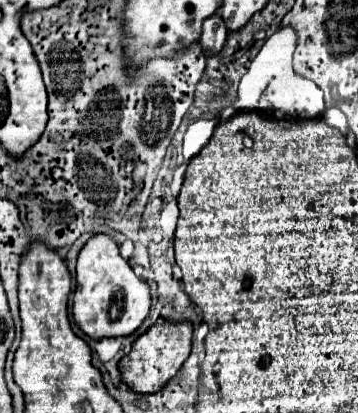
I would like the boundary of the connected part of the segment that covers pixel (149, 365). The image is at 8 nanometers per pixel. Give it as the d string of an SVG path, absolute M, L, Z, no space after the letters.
M159 319L151 325L141 337L135 339L131 351L119 361L121 379L137 393L155 393L159 391L185 363L191 353L191 337L193 337L193 323L191 321L167 321Z

